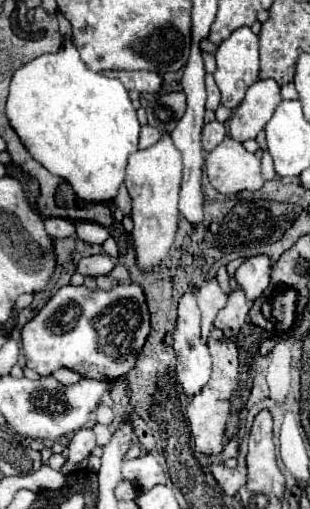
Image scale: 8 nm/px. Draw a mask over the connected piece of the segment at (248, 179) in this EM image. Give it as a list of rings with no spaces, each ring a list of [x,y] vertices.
[[[226,137],[206,155],[204,169],[212,187],[222,195],[258,191],[264,185],[260,175],[260,159],[254,153],[248,153],[242,143],[232,137]]]

